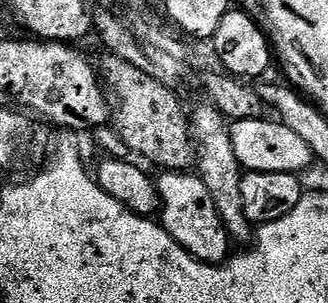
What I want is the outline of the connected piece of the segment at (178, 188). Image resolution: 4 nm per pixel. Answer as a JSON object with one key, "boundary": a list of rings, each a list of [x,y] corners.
{"boundary":[[[164,171],[160,176],[163,177],[158,177],[157,183],[159,185],[159,203],[161,205],[163,229],[190,256],[197,258],[202,264],[223,263],[232,255],[233,241],[227,235],[223,220],[219,217],[213,194],[209,194],[209,186],[205,186],[203,177],[192,174],[190,171]]]}

